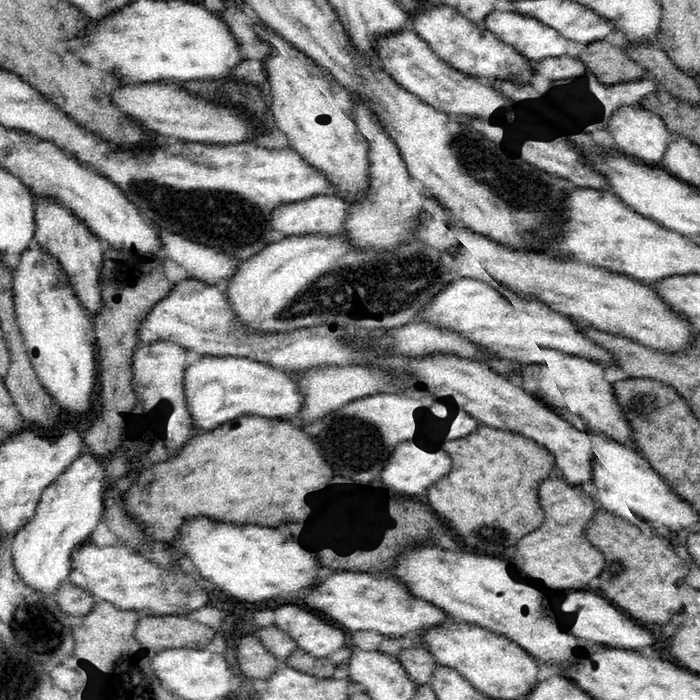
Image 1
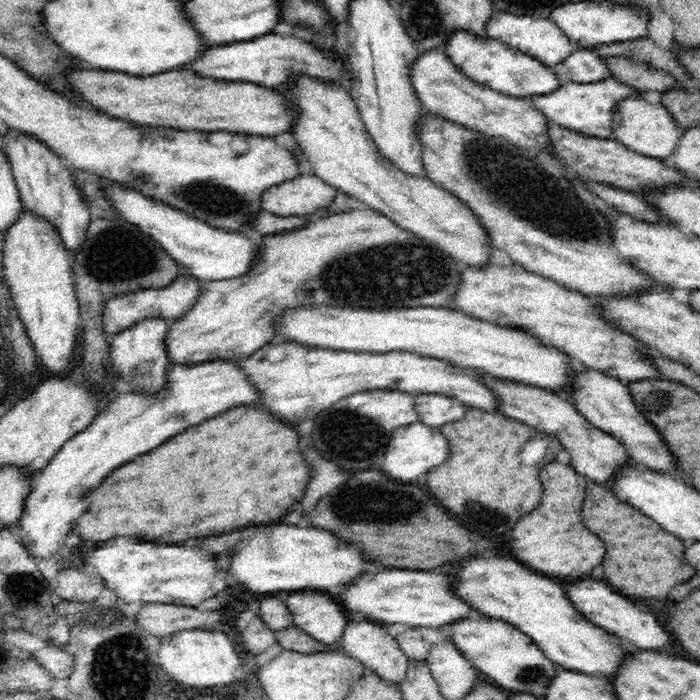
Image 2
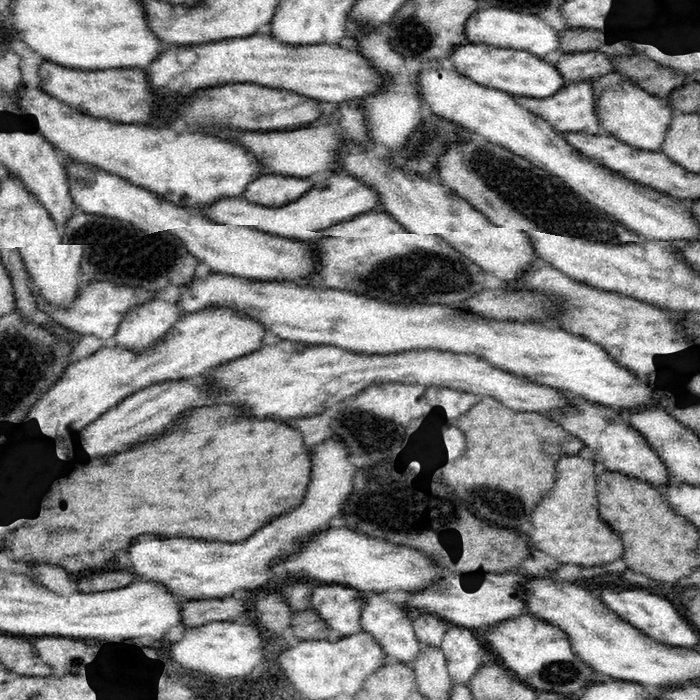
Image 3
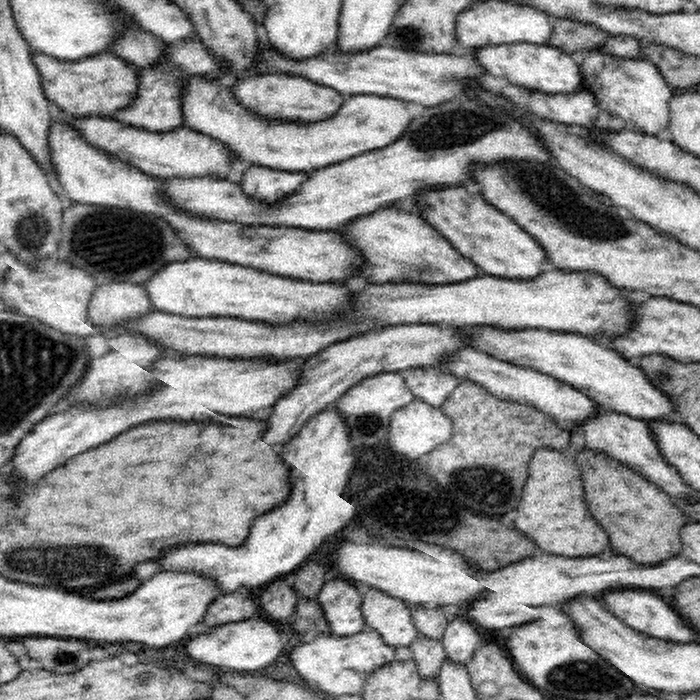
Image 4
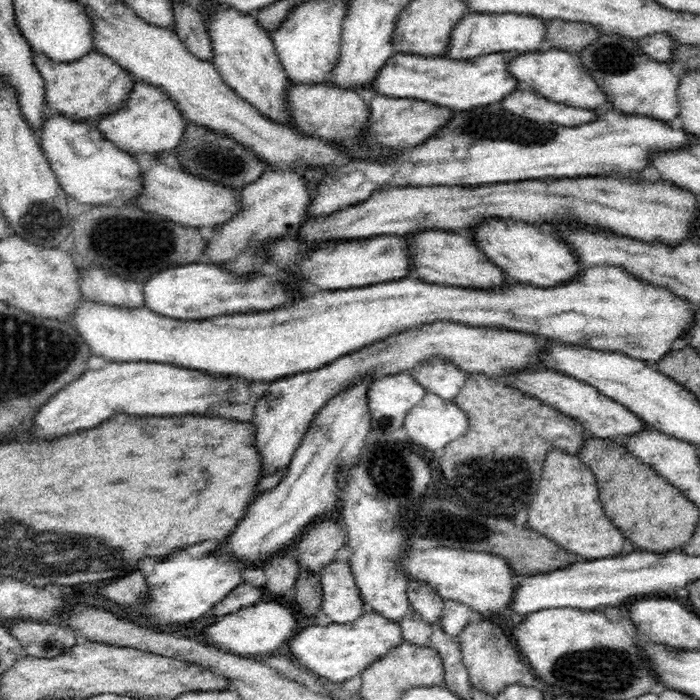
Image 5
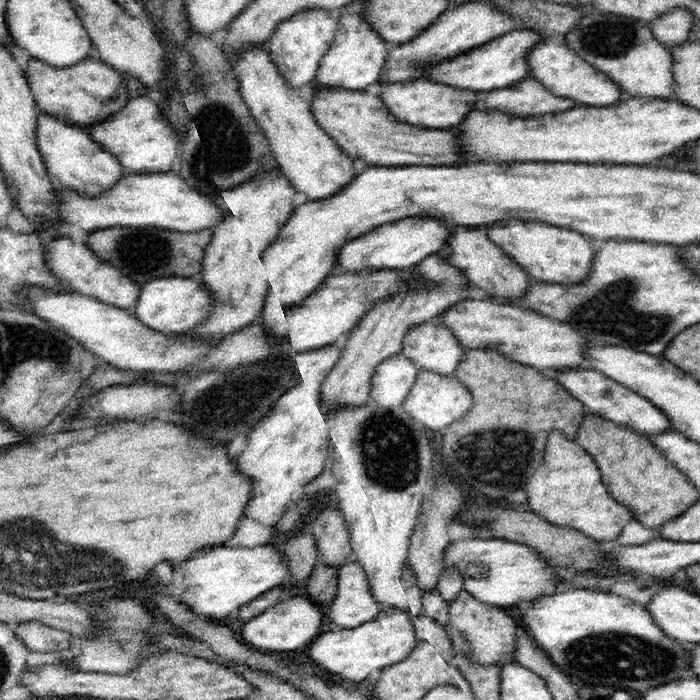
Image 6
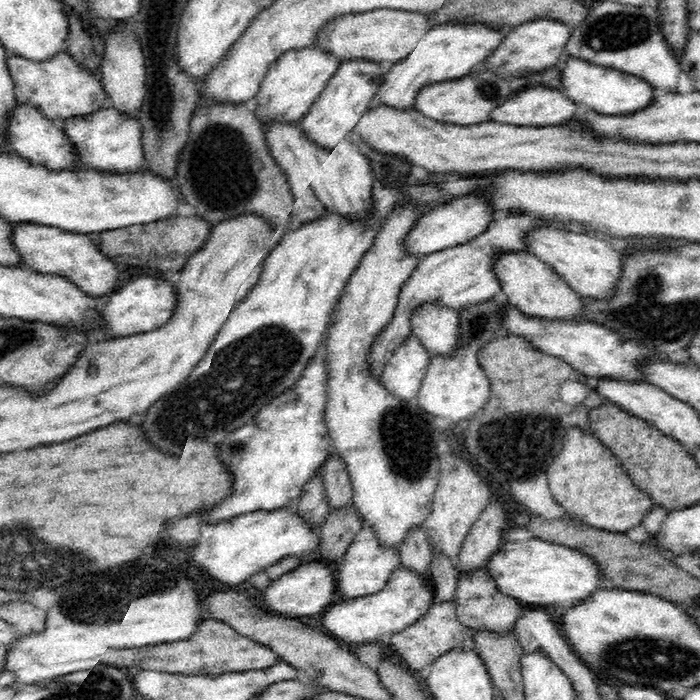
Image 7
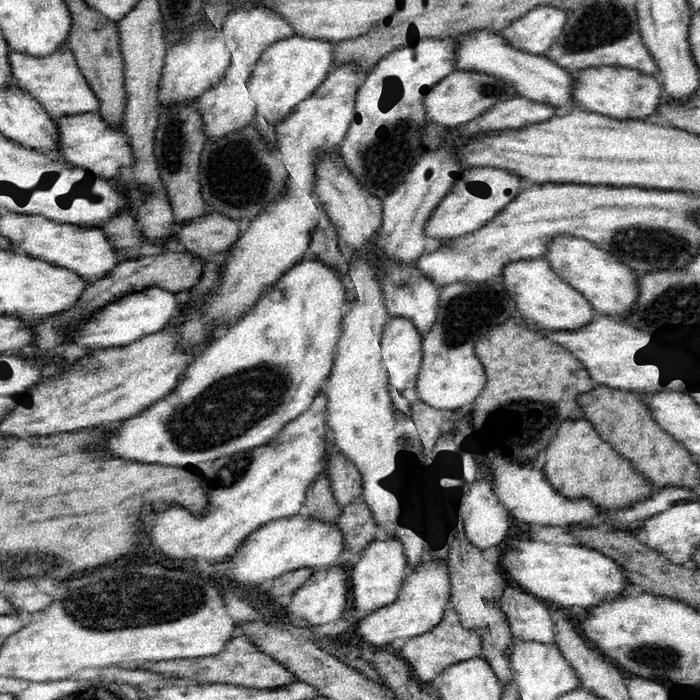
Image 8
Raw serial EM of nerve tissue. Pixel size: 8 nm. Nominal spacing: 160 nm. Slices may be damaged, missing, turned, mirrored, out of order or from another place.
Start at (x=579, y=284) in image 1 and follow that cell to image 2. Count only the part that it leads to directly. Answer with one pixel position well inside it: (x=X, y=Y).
(x=674, y=330)

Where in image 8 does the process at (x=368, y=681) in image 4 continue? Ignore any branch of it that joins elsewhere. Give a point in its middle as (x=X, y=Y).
(x=434, y=652)

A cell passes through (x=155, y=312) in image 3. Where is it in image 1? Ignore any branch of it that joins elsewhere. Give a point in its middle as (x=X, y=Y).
(x=158, y=367)

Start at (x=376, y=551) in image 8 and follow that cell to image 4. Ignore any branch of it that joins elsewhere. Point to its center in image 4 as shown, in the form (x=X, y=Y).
(x=342, y=601)

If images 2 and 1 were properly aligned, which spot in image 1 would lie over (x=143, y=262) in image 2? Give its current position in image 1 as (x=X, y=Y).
(x=149, y=271)

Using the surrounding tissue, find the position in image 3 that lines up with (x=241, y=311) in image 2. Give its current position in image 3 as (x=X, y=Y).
(x=252, y=310)

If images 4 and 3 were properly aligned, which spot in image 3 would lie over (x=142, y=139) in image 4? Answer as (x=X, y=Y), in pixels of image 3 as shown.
(x=139, y=145)

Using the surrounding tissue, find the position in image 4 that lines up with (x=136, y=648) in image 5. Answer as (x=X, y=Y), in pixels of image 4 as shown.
(x=144, y=653)

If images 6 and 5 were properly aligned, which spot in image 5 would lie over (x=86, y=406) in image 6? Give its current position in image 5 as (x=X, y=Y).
(x=80, y=394)

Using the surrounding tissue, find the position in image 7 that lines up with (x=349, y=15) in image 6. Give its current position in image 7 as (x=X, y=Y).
(x=349, y=38)

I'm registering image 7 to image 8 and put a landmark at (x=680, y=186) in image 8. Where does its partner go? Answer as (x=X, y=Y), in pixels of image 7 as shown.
(x=692, y=187)

